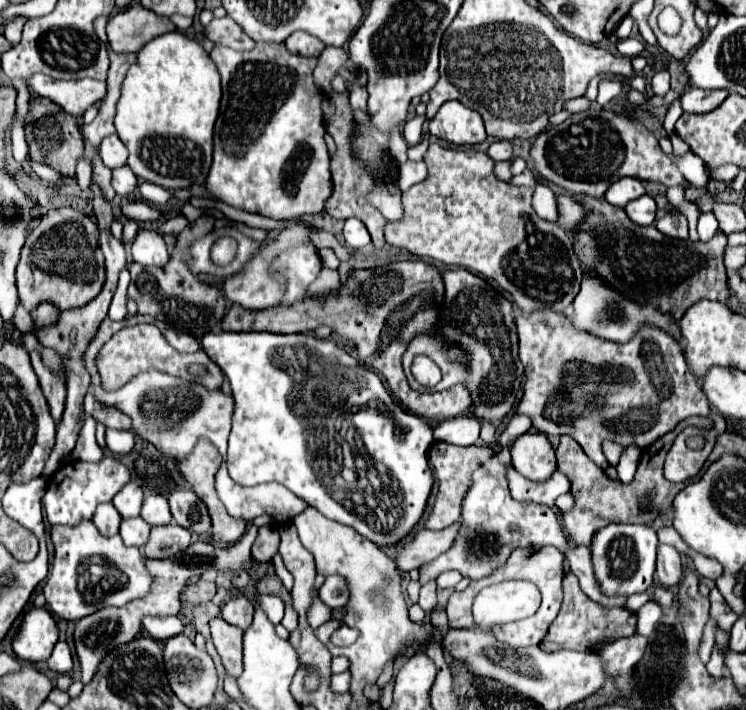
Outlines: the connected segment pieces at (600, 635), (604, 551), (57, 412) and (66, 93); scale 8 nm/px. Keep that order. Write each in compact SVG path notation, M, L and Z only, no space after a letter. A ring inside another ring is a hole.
M567 572L563 578L563 606L557 618L553 620L547 636L541 640L541 648L545 652L555 652L555 650L577 650L577 652L597 652L605 642L623 638L623 636L633 636L637 632L637 618L631 610L601 610L593 600L585 598L585 594L579 588L579 582L575 574Z
M609 524L601 528L597 536L593 536L591 554L597 578L601 578L601 590L605 590L605 594L631 596L645 592L653 584L657 534L647 524Z
M37 350L31 352L31 364L33 364L33 370L39 378L39 384L43 388L43 394L49 402L49 410L51 410L51 416L55 422L61 420L61 414L63 414L63 406L65 406L65 378L61 374L53 374L53 370L49 370L43 360L41 360L41 354Z
M35 74L27 80L27 86L33 94L53 100L75 118L81 118L89 106L101 102L101 96L105 96L105 82L97 82L91 78L73 82L55 80L47 74Z

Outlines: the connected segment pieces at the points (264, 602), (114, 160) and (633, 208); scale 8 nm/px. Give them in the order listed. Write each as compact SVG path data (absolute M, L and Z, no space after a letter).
M259 596L259 606L265 610L265 614L269 616L269 620L273 624L279 624L283 620L283 602L277 596Z
M111 134L109 138L105 138L105 142L101 142L99 150L101 150L101 160L107 168L117 168L127 162L127 148L119 140L117 134Z
M641 196L641 198L637 198L637 200L631 200L627 206L625 206L625 212L627 212L627 216L633 220L633 222L637 222L639 226L649 226L649 224L653 224L655 222L655 210L657 210L657 206L655 206L655 200L651 198L651 196Z

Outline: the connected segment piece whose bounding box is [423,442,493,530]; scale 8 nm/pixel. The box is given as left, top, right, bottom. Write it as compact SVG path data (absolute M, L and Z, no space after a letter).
M433 442L433 446L429 448L429 462L433 464L433 472L439 480L439 492L435 496L435 504L427 522L423 522L423 528L443 530L459 520L461 498L465 496L465 490L469 488L469 474L477 466L481 466L489 456L493 456L493 448L489 446L453 446L447 442Z

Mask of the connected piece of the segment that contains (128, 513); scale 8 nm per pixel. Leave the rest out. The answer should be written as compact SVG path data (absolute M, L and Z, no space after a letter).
M131 480L129 484L123 486L123 490L119 490L113 498L113 504L117 508L117 512L123 518L131 518L131 516L139 516L141 512L141 504L143 504L143 490L141 486Z

